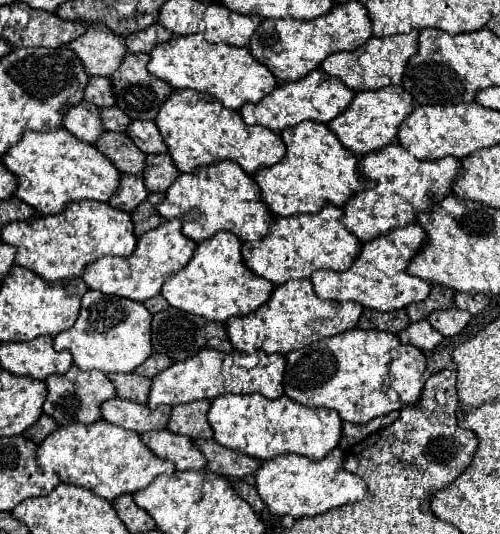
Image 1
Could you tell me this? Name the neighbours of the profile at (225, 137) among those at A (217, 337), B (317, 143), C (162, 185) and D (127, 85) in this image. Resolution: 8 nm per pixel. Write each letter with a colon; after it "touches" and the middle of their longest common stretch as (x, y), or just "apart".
A: apart
B: touches (280, 160)
C: touches (174, 162)
D: touches (163, 104)

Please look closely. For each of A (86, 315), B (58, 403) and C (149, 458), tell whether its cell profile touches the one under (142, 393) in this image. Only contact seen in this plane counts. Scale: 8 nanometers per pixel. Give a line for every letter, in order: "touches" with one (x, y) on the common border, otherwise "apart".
A: touches (120, 372)
B: touches (112, 383)
C: apart

